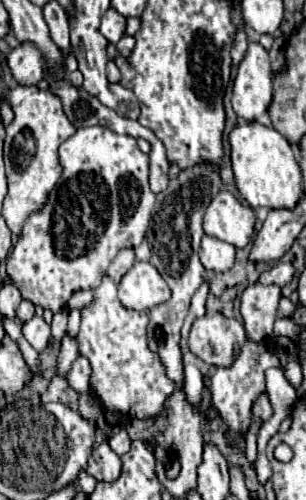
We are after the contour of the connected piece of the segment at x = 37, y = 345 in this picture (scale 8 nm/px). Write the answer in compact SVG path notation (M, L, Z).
M34 317L32 321L24 323L24 329L22 331L24 331L24 337L28 339L28 343L38 353L42 353L48 347L48 341L50 341L50 325L42 317Z

